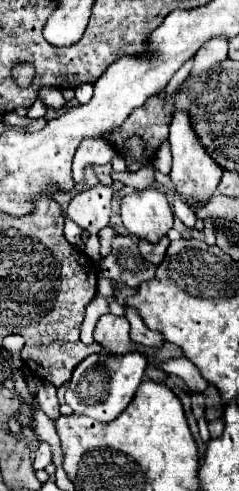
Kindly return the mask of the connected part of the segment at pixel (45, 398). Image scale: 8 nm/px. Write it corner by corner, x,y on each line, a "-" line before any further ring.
37,380
39,382
39,390
37,390
37,402
41,406
41,410
55,422
61,412
59,412
59,402
57,402
57,394
55,394
55,386
45,382
45,380

